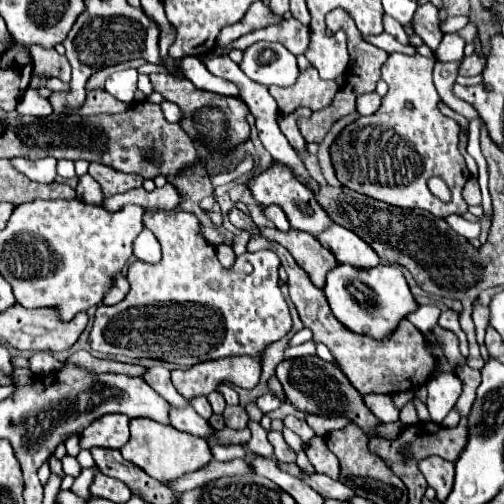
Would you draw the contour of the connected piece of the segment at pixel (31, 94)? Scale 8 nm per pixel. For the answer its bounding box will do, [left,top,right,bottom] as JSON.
[16,88,52,116]

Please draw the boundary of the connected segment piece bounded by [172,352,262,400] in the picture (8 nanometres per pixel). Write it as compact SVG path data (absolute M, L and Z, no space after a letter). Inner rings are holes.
M262 352L256 356L232 356L226 360L210 360L186 370L172 370L172 384L186 400L208 396L218 384L234 384L254 388L262 374Z

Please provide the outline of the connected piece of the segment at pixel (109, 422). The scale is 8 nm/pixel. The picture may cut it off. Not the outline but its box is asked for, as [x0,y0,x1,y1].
[80,414,130,448]

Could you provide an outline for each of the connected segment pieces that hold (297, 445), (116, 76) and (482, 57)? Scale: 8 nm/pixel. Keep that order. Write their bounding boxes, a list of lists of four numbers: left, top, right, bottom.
[[282,428,304,452],[104,68,138,102],[460,54,486,76]]

